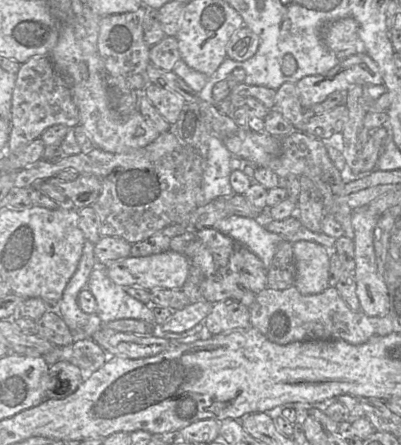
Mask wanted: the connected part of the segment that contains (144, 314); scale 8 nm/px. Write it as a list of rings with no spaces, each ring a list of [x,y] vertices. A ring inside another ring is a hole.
[[[96,266],[88,279],[86,289],[94,296],[97,303],[96,315],[103,323],[119,319],[136,319],[149,323],[155,322],[155,317],[150,305],[146,305],[126,293],[125,288],[114,283],[106,274],[106,267]]]

